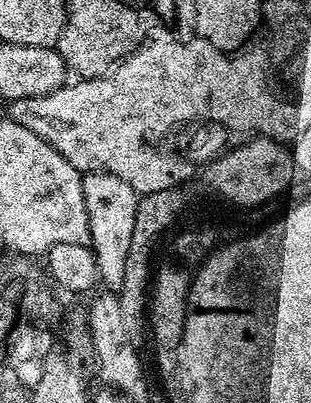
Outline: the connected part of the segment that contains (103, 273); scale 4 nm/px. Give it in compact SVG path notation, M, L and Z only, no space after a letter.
M87 172L82 175L83 202L89 219L89 247L95 254L97 275L106 289L116 290L123 282L127 249L131 246L131 230L135 230L135 206L139 194L110 172Z

